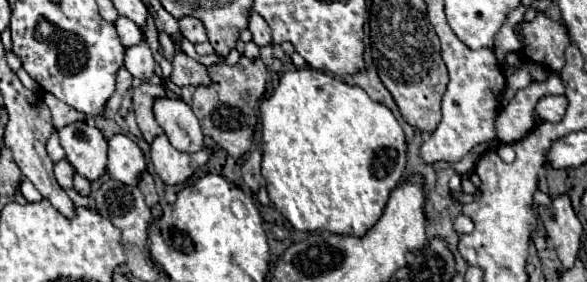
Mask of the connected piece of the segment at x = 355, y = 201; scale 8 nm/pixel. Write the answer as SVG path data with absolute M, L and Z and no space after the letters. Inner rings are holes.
M313 68L289 70L269 98L261 100L263 122L263 166L267 192L275 208L297 230L329 230L337 234L363 236L383 214L391 192L401 184L407 164L403 128L393 112L339 78Z

